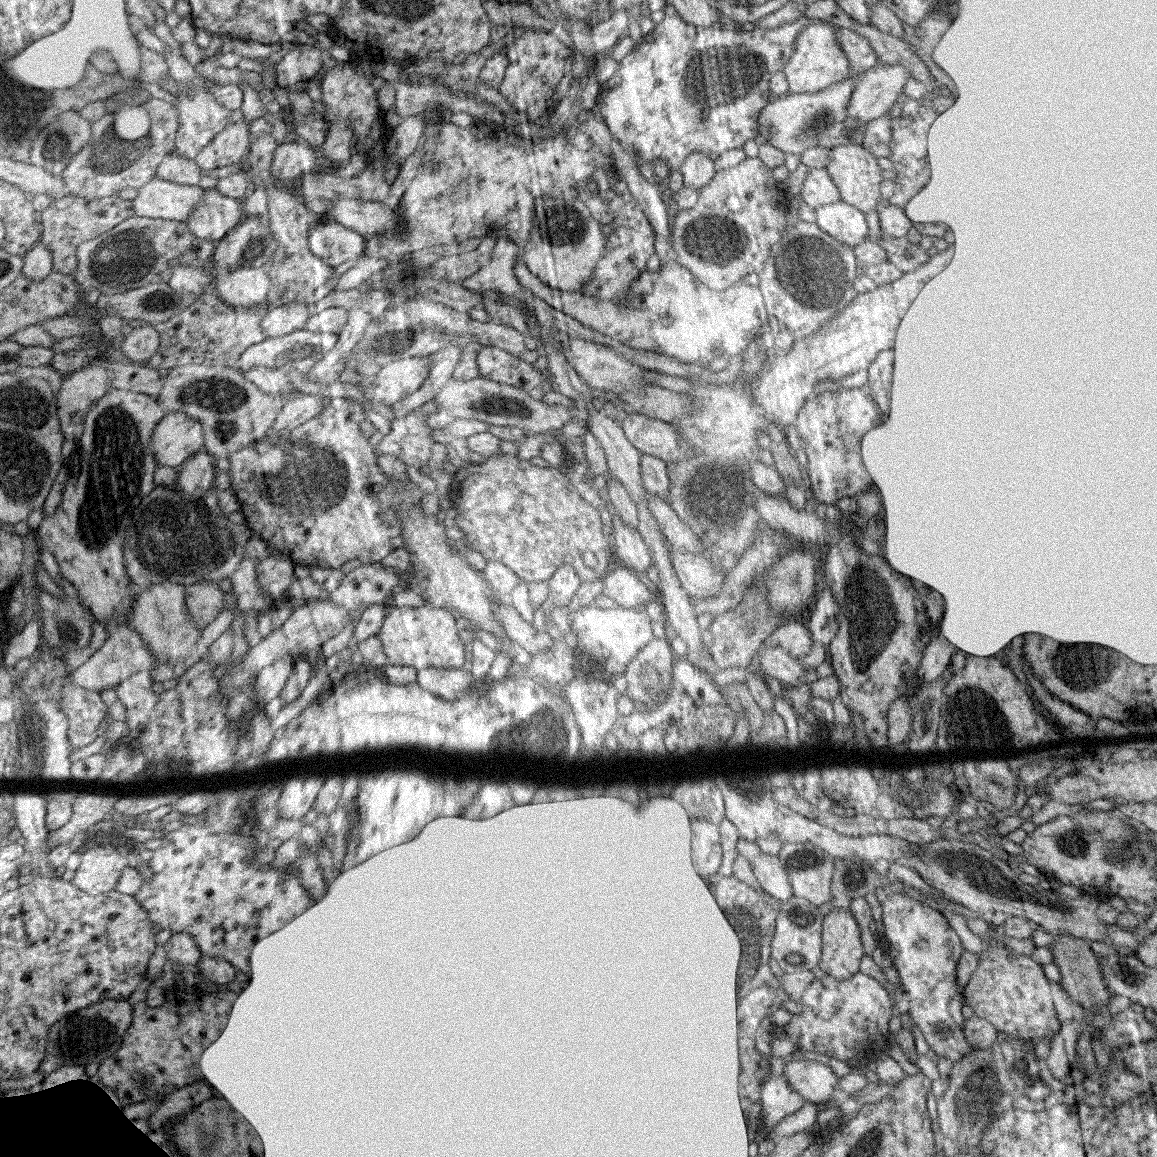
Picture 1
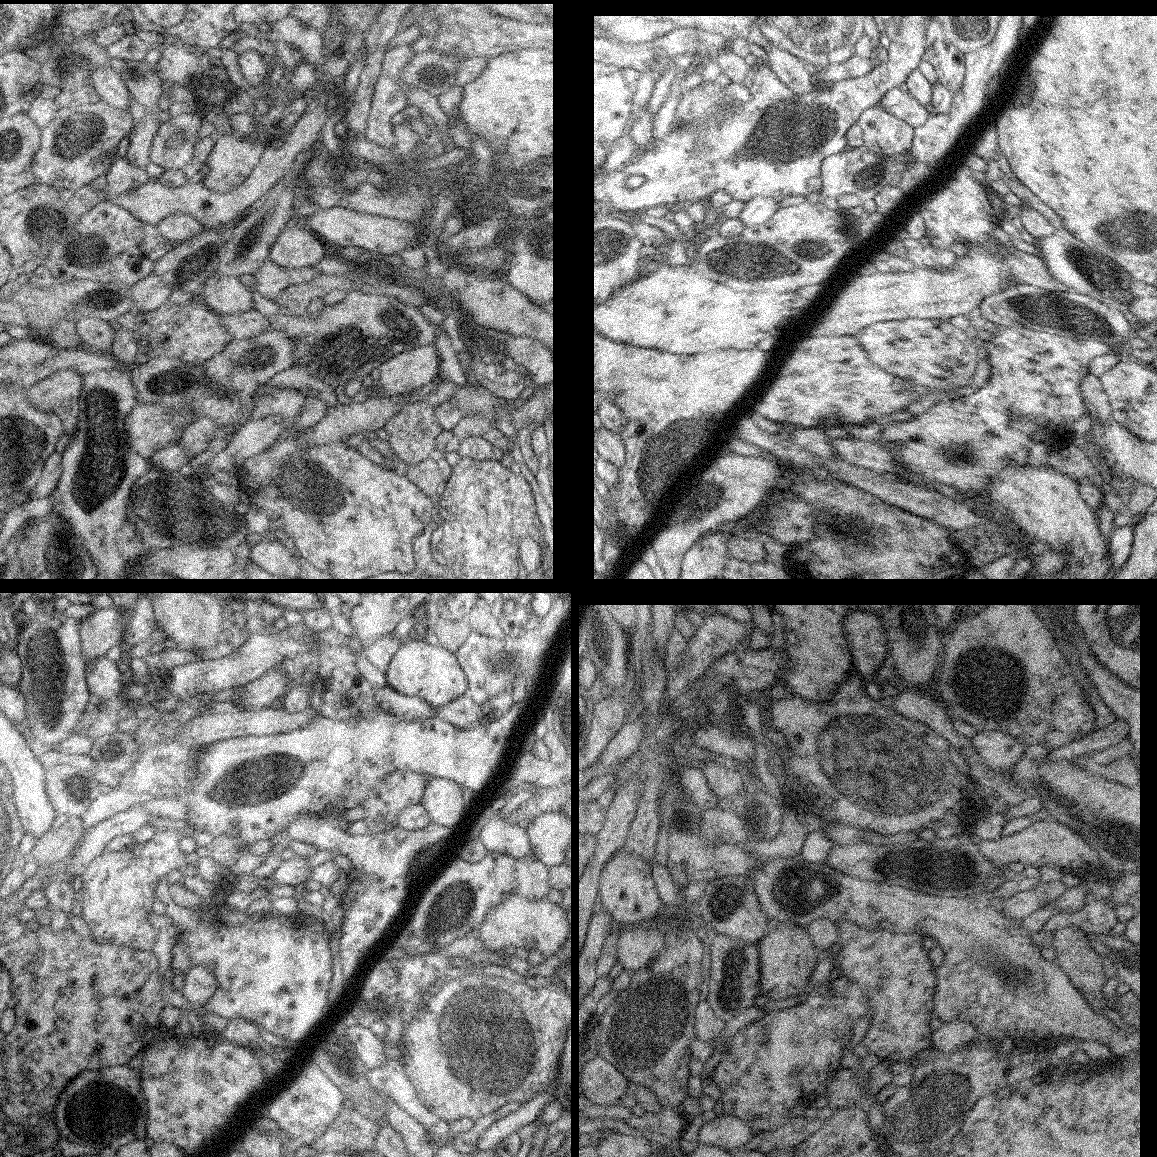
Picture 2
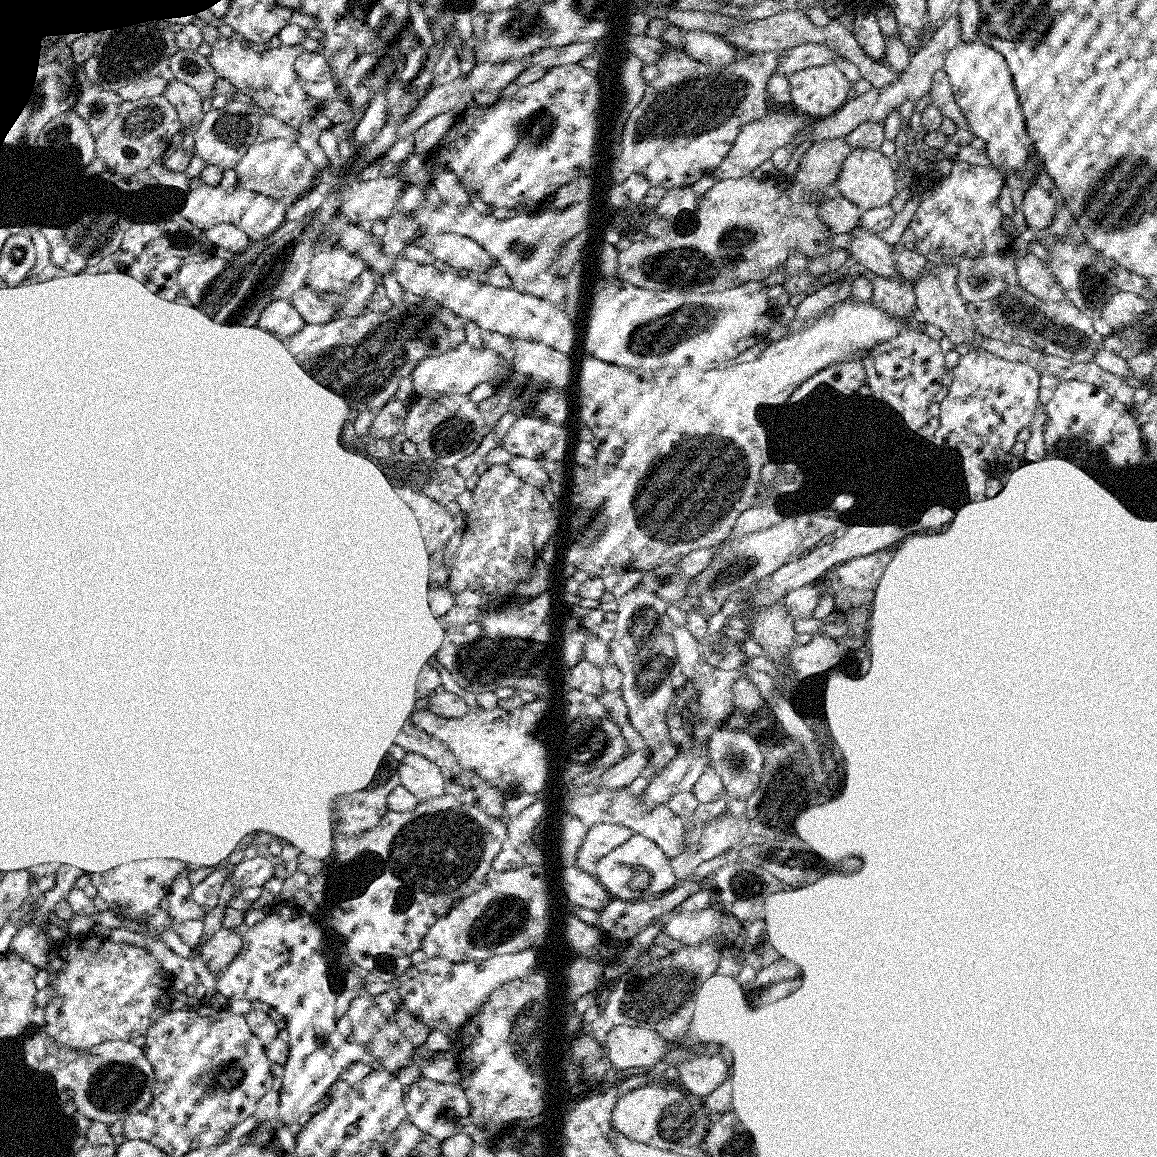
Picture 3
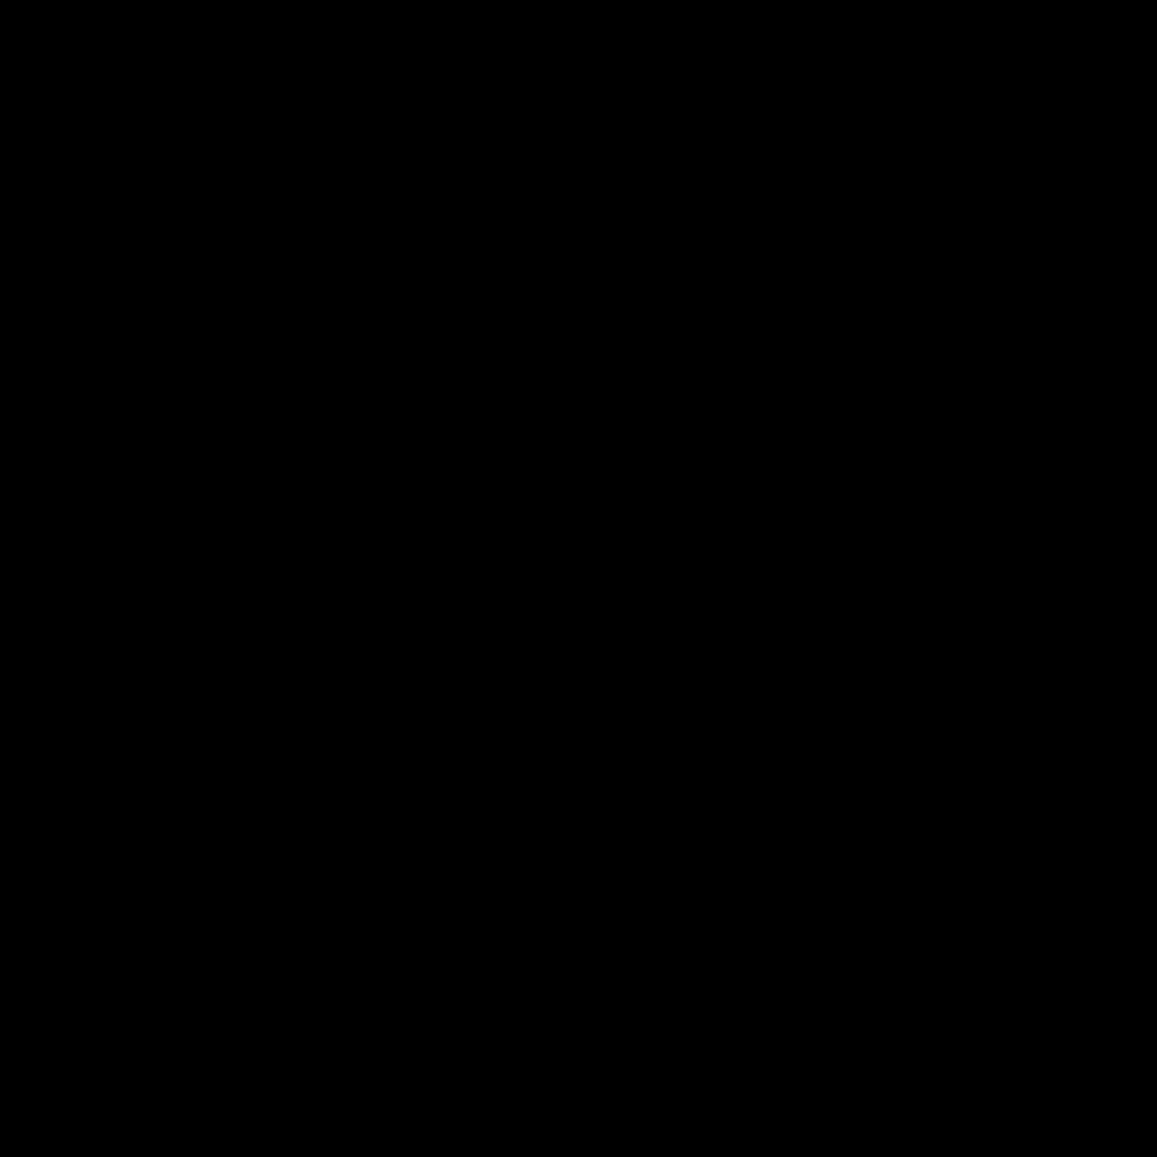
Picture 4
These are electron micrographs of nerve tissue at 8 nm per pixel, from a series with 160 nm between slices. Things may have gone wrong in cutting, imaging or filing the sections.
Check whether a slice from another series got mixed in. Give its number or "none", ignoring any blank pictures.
none

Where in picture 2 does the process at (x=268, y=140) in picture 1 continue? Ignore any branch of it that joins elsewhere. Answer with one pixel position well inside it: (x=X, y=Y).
(x=273, y=280)

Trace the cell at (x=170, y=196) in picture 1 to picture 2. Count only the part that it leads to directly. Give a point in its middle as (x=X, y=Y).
(x=153, y=203)

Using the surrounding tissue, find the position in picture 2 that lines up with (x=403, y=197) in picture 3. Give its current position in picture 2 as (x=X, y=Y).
(x=351, y=188)

